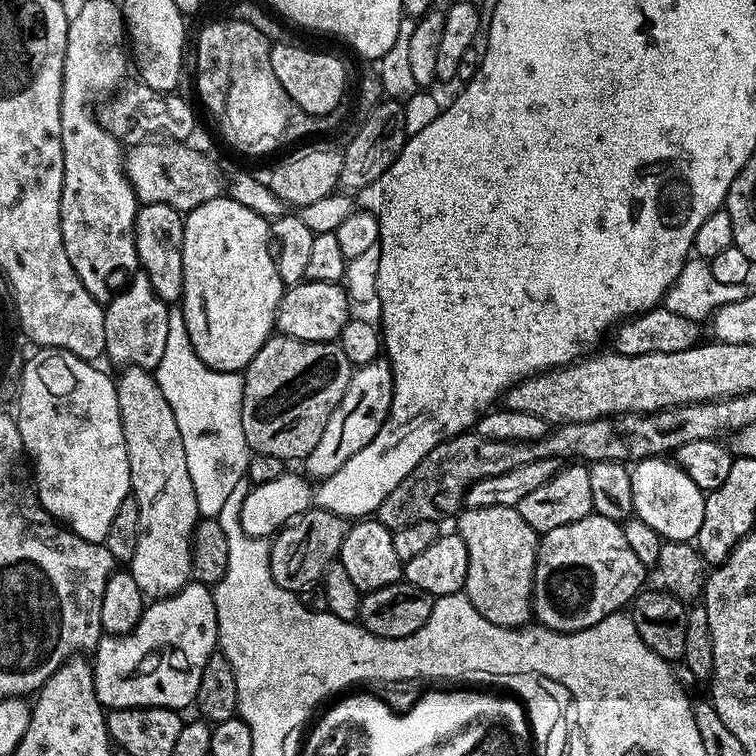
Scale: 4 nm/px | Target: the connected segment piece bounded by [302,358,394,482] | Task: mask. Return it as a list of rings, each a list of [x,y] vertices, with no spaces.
[[[378,358],[369,364],[359,365],[353,371],[346,386],[346,394],[342,402],[338,402],[334,414],[330,414],[330,422],[326,422],[322,438],[318,438],[318,446],[314,446],[314,450],[310,450],[310,454],[302,461],[302,467],[305,468],[303,471],[313,481],[322,481],[334,474],[334,470],[342,470],[342,466],[346,466],[346,462],[354,458],[358,450],[362,450],[362,446],[372,441],[374,434],[378,434],[378,430],[386,422],[388,411],[392,409],[393,390],[392,367],[387,359]]]

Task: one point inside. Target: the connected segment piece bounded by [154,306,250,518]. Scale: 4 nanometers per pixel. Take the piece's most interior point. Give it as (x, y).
(207, 404)

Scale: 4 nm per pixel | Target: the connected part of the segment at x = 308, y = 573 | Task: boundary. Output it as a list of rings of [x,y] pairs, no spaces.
[[[315,506],[287,524],[271,537],[270,574],[278,586],[300,594],[303,588],[319,581],[324,571],[333,564],[340,555],[342,538],[347,534],[350,524],[345,517],[336,516]]]

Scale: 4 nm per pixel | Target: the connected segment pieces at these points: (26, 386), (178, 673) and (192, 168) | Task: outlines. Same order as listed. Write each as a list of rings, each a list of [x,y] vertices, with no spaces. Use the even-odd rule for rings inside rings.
[[[40,348],[33,356],[29,355],[24,361],[24,372],[21,374],[18,405],[20,413],[15,413],[14,419],[18,430],[22,434],[24,451],[31,467],[34,469],[34,483],[36,486],[36,497],[42,502],[42,506],[50,513],[55,520],[71,528],[78,538],[86,538],[86,542],[103,544],[106,534],[110,534],[110,522],[114,522],[114,513],[118,511],[118,506],[132,490],[130,482],[130,462],[126,454],[126,438],[122,434],[122,418],[118,414],[118,394],[116,393],[116,381],[110,375],[107,376],[102,369],[96,368],[95,363],[78,358],[61,348]]]
[[[190,582],[173,596],[156,598],[145,607],[142,618],[134,630],[124,636],[105,635],[94,649],[92,677],[96,696],[105,709],[114,708],[175,708],[184,710],[198,694],[202,670],[218,648],[218,618],[212,597],[212,588],[206,584]]]
[[[164,138],[144,140],[127,149],[124,157],[124,173],[132,183],[132,189],[140,204],[166,202],[181,214],[187,214],[202,202],[210,202],[225,191],[225,177],[220,177],[220,168],[204,152],[188,148],[184,142],[169,142]]]

